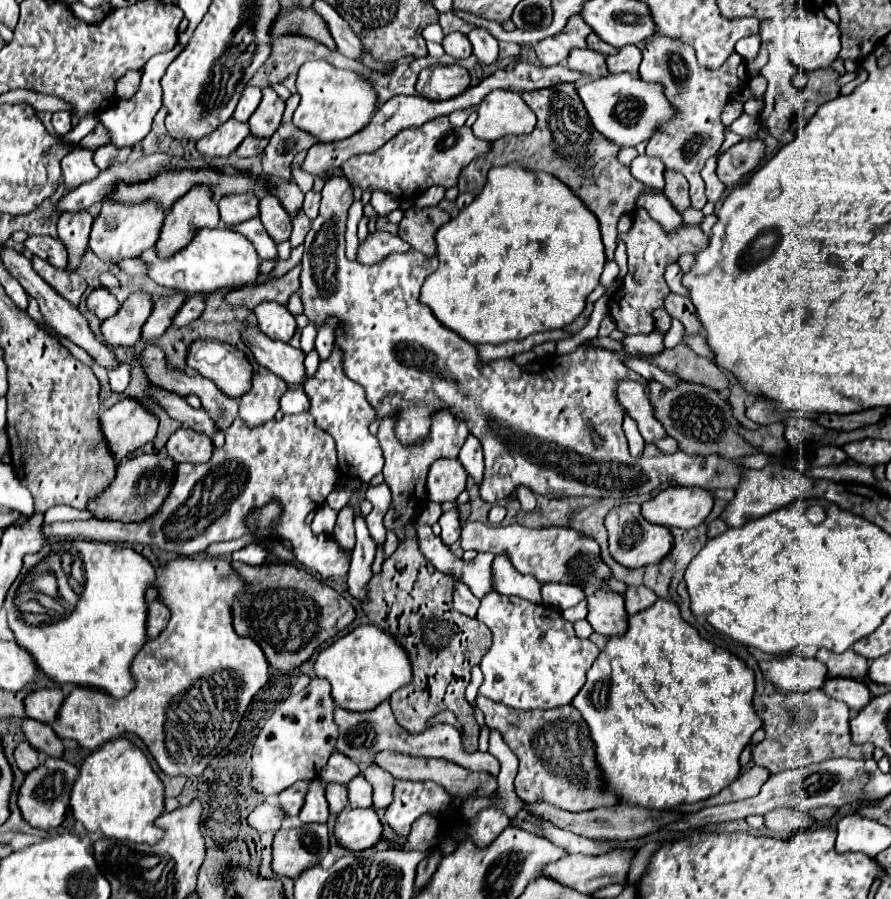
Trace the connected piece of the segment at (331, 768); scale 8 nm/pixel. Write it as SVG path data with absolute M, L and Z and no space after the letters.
M332 753L332 757L328 759L326 763L326 769L322 769L320 777L322 781L326 783L340 783L340 785L346 785L350 783L356 775L360 773L360 767L350 761L346 755L342 753Z

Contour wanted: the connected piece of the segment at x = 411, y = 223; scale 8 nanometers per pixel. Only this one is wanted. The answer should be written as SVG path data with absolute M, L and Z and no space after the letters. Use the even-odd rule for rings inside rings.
M412 207L404 213L398 225L398 237L404 239L412 249L432 257L436 253L434 233L450 221L450 215L440 207Z

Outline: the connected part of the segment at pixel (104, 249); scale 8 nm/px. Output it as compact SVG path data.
M104 201L102 211L94 219L94 225L90 231L90 249L102 261L138 257L144 249L150 249L156 245L164 217L166 217L166 211L160 205L156 205L156 201L142 201L134 205Z

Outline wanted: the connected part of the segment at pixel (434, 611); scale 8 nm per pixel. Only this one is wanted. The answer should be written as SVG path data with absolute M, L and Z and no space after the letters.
M406 527L406 541L398 545L394 555L384 561L382 573L368 583L368 601L362 605L370 623L390 633L406 649L412 665L412 681L390 697L390 705L398 725L410 733L422 733L426 721L450 709L464 725L464 749L478 749L478 723L474 709L464 697L472 677L472 667L482 661L492 645L492 633L478 619L470 619L452 609L454 581L450 575L434 569L422 557L412 527Z

